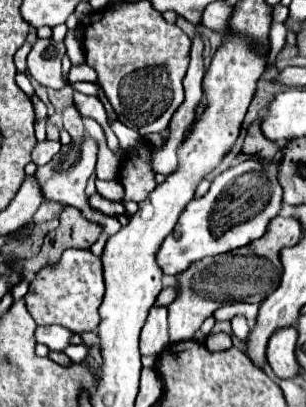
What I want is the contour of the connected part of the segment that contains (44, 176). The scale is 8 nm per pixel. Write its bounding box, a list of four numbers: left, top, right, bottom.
[33,136,121,256]

